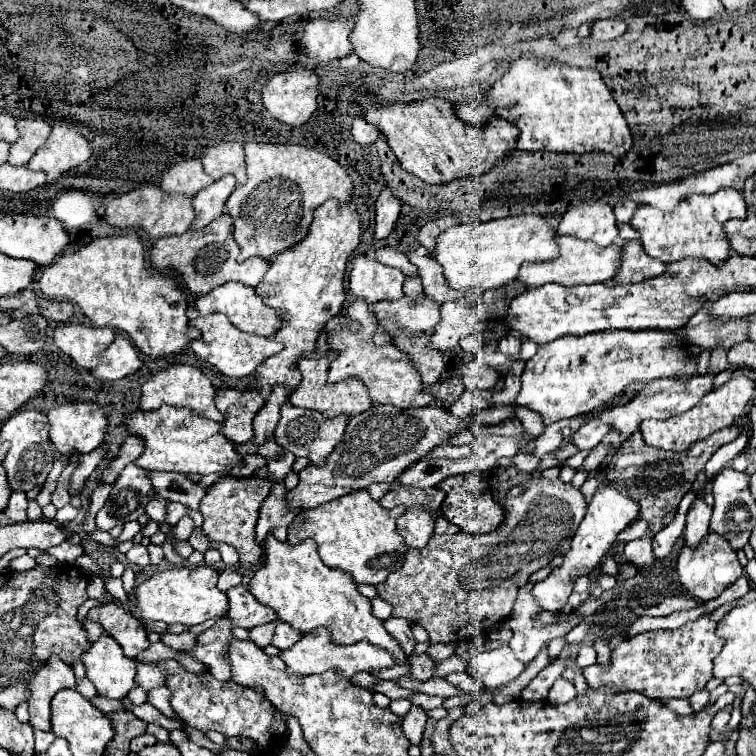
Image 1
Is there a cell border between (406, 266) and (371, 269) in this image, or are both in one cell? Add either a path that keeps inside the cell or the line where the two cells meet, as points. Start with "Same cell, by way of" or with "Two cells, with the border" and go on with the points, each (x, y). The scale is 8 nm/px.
Two cells, with the border (373, 255), (375, 259), (378, 259), (381, 263), (384, 263), (388, 266), (399, 268), (405, 274), (405, 277)

